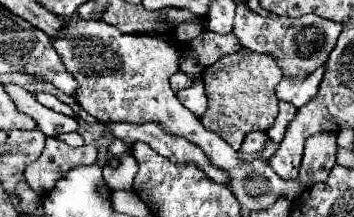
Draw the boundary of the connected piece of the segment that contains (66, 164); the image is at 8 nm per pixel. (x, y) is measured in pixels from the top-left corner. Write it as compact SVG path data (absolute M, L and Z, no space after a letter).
M49 137L41 157L25 169L25 179L37 195L45 195L67 171L77 165L91 165L95 159L97 145L83 145L73 149L65 141Z

